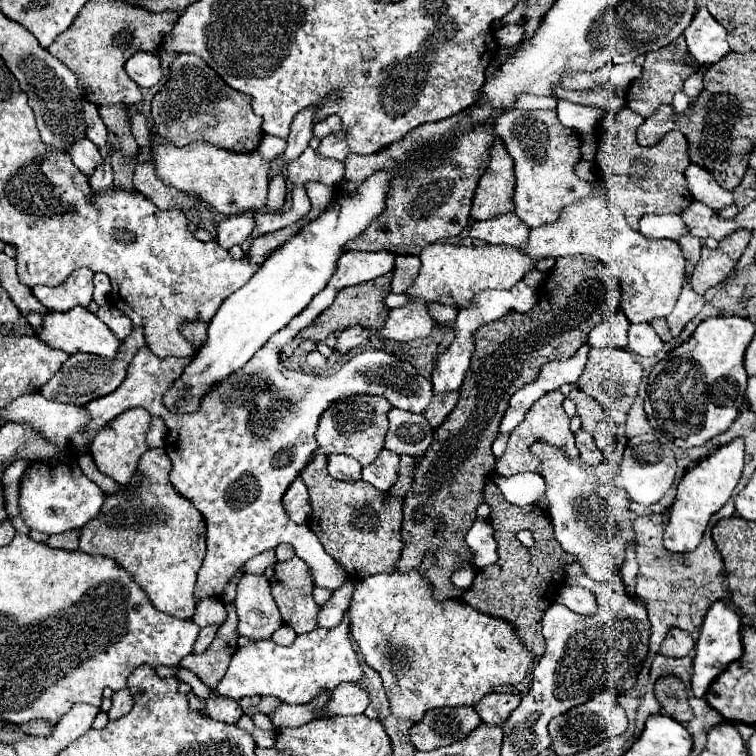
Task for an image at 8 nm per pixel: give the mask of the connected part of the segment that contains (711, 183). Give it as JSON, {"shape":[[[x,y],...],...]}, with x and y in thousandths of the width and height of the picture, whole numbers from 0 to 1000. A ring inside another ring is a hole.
{"shape":[[[910,218],[907,224],[907,237],[910,237],[910,250],[915,261],[931,271],[937,271],[944,279],[955,279],[963,271],[968,271],[968,255],[958,253],[939,229],[931,224],[923,224],[923,218]]]}

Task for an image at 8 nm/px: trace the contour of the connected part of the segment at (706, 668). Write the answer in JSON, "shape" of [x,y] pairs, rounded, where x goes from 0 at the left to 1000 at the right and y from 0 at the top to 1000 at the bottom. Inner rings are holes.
{"shape":[[[952,795],[944,798],[934,816],[931,816],[931,827],[926,835],[926,843],[921,848],[921,866],[918,866],[918,890],[915,890],[915,914],[921,922],[931,922],[939,903],[944,901],[944,896],[950,896],[950,890],[955,890],[955,885],[960,885],[960,880],[966,874],[974,874],[981,866],[981,848],[979,848],[979,813],[974,811],[971,803],[966,803],[963,798]]]}

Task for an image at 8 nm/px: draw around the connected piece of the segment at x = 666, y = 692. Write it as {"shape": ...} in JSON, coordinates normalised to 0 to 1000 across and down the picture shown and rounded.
{"shape":[[[873,896],[865,906],[865,919],[876,935],[876,946],[889,948],[897,956],[910,956],[915,951],[915,940],[910,933],[905,903],[894,896]]]}

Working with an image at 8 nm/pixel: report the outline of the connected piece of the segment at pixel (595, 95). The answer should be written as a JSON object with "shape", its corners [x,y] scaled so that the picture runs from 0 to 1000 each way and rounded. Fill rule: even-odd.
{"shape":[[[733,112],[733,123],[741,131],[751,131],[757,136],[770,136],[770,139],[783,139],[783,142],[796,142],[802,149],[804,147],[820,147],[828,142],[825,131],[812,128],[802,118],[783,118],[783,120],[754,120],[746,118],[743,112]]]}

